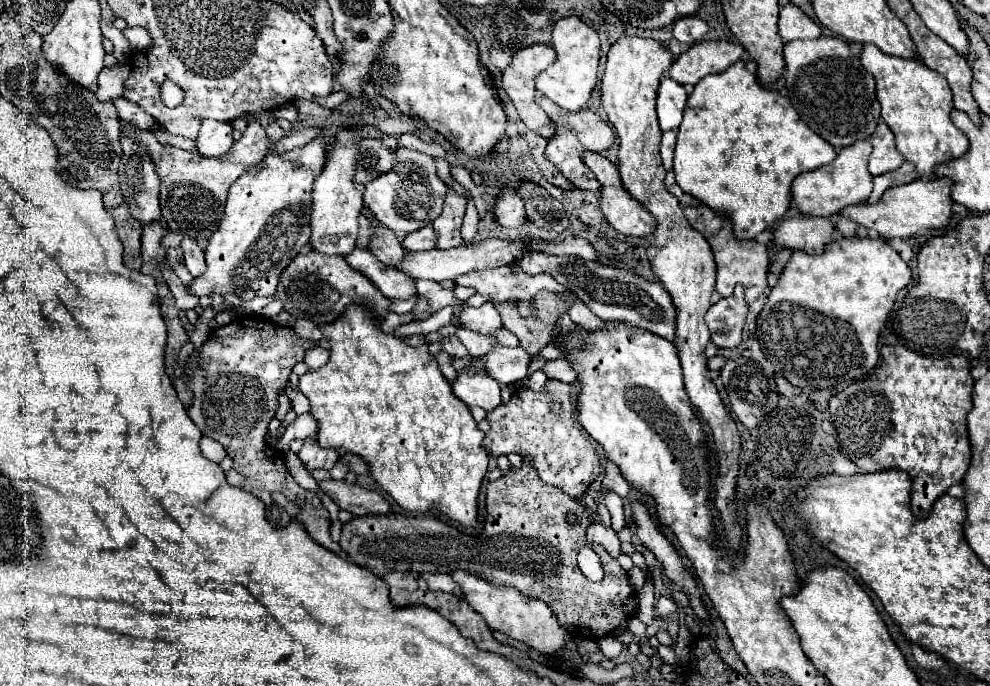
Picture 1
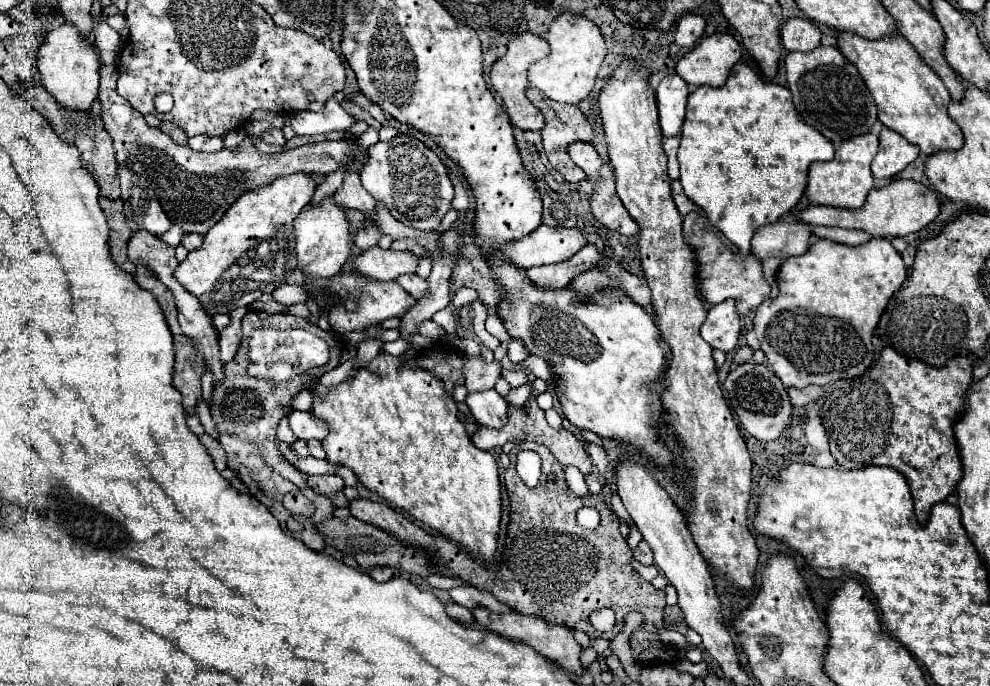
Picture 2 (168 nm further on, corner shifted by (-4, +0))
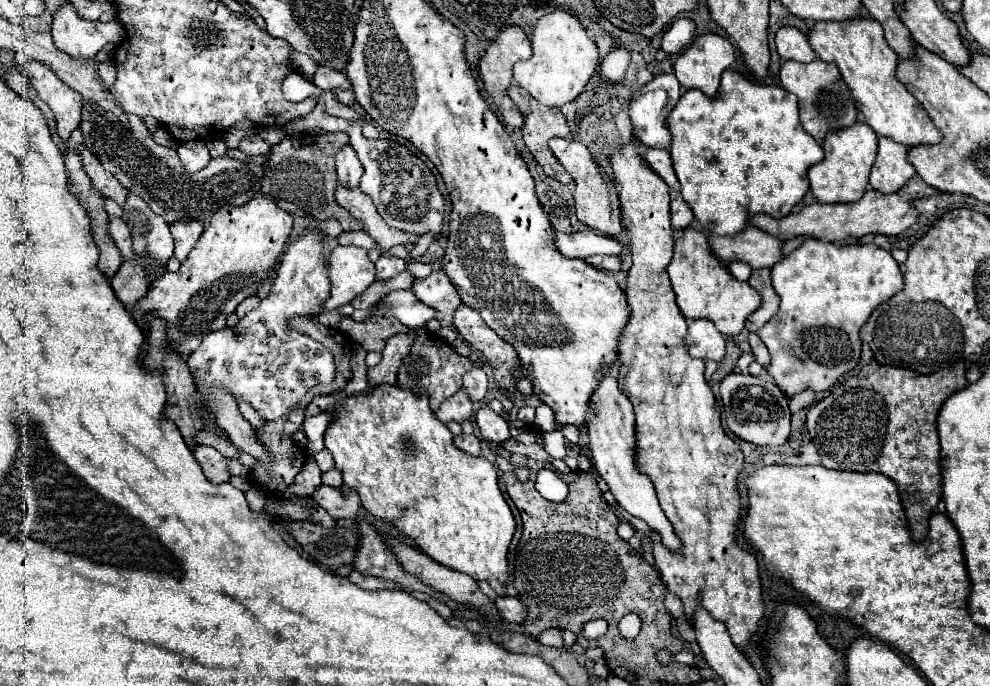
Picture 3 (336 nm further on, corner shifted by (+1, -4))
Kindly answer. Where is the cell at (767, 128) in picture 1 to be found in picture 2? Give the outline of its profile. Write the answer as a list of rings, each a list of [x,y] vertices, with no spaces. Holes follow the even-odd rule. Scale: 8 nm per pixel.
[[[743,62],[733,66],[723,86],[699,86],[687,100],[687,116],[677,152],[681,168],[679,180],[689,200],[705,210],[709,222],[717,226],[741,254],[751,250],[751,238],[761,226],[777,222],[799,202],[807,184],[809,164],[815,160],[833,160],[833,156],[833,144],[799,118],[791,102],[791,92],[785,86],[763,82]]]

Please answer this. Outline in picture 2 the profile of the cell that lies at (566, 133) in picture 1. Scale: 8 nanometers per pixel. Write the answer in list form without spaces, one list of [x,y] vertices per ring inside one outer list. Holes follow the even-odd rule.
[[[527,88],[527,98],[545,114],[545,128],[541,130],[541,136],[543,136],[543,150],[545,150],[545,156],[549,158],[551,166],[555,170],[561,172],[561,176],[567,180],[567,182],[583,182],[587,180],[585,172],[581,172],[581,168],[577,168],[573,164],[573,160],[569,160],[569,152],[567,152],[567,146],[581,140],[581,142],[593,142],[593,128],[587,120],[587,116],[577,108],[577,106],[569,106],[569,104],[559,104],[559,102],[553,102],[549,100],[547,96],[543,96],[537,88]]]

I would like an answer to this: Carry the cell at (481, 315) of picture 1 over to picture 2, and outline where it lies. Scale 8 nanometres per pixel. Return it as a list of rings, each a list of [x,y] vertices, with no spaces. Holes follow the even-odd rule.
[[[511,338],[507,342],[507,354],[509,354],[509,360],[511,362],[521,362],[521,360],[525,360],[529,356],[525,344],[519,338]]]

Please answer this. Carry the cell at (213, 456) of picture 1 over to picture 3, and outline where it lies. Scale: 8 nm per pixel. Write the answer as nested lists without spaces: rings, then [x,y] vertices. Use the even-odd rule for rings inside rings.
[[[200,444],[200,446],[196,446],[194,456],[196,456],[198,464],[202,466],[204,476],[206,476],[212,484],[222,484],[222,482],[228,482],[228,480],[230,480],[228,462],[226,462],[226,458],[224,458],[216,448]]]

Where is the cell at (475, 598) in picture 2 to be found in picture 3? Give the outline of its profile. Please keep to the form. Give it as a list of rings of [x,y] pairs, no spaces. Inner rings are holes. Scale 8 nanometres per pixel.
[[[508,596],[506,598],[498,598],[496,606],[498,606],[500,618],[504,622],[514,622],[514,624],[522,624],[524,622],[526,608],[524,608],[524,602],[520,602],[518,598],[508,598]]]

